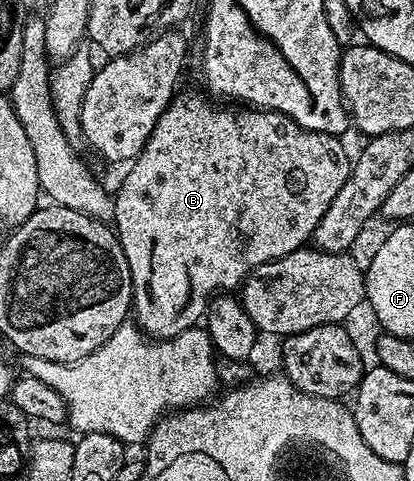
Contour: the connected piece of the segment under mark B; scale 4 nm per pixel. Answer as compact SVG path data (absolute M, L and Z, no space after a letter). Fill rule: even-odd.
M177 91L168 108L158 118L146 146L142 146L136 159L127 165L128 173L125 174L120 189L114 192L112 220L116 237L122 246L122 254L126 254L126 262L130 266L134 320L140 331L150 334L153 340L172 340L187 328L197 327L205 319L208 301L217 295L218 290L239 289L248 275L258 266L268 264L272 260L280 260L286 254L305 247L311 241L318 222L322 222L322 214L326 214L330 202L338 198L338 190L346 186L346 178L350 178L354 163L353 157L351 155L348 157L348 152L344 149L345 141L339 136L306 130L281 112L263 110L235 112L232 109L235 107L213 102L203 91L200 92Z

